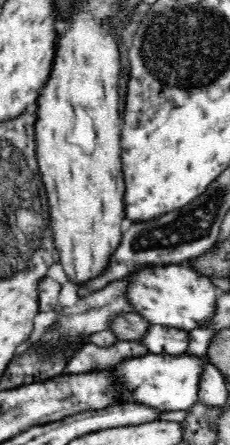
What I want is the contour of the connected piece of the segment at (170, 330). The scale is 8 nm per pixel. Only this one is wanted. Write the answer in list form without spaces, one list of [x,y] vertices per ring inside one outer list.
[[[151,324],[142,337],[142,343],[149,353],[179,356],[188,351],[188,332],[183,329]]]

